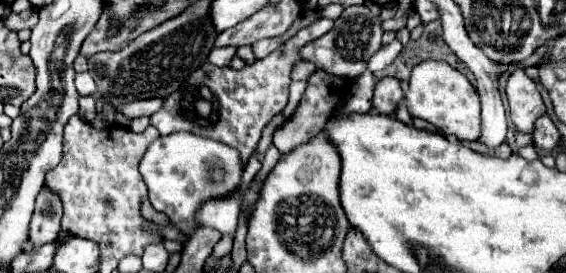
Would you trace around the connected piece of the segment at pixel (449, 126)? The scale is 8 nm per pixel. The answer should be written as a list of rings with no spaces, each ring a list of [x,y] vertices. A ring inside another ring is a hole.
[[[426,60],[414,66],[406,104],[412,118],[422,118],[434,124],[446,136],[456,136],[460,142],[480,138],[480,98],[468,78],[446,62]]]

